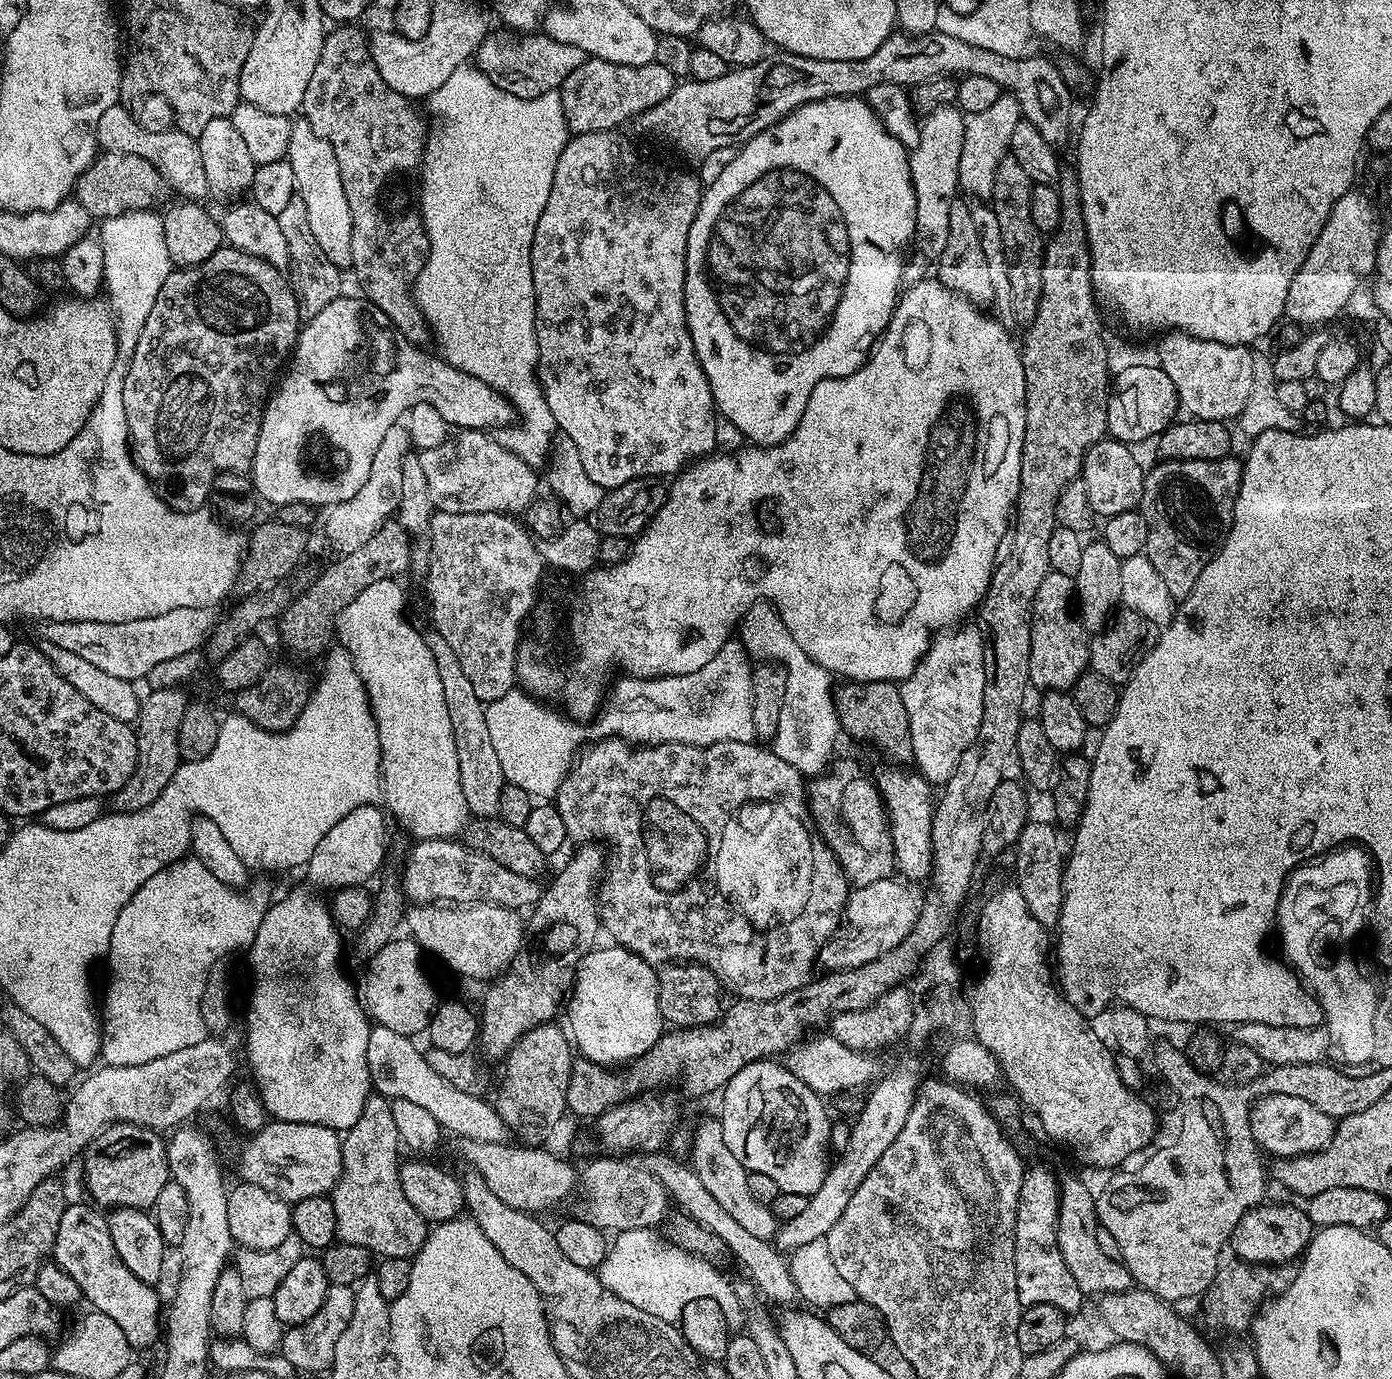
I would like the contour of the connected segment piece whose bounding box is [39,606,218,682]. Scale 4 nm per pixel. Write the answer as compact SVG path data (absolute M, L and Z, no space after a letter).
M212 606L202 608L179 608L166 610L166 614L158 614L150 618L138 618L126 622L90 622L89 620L49 620L41 623L40 636L45 645L53 644L62 650L70 650L70 654L78 654L78 658L86 658L94 666L106 670L106 674L114 674L114 678L143 681L161 662L170 658L179 658L181 654L200 652L208 641L208 636L215 628L218 619L217 609Z

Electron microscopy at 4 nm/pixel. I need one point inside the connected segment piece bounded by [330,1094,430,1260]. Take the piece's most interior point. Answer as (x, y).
(370, 1210)

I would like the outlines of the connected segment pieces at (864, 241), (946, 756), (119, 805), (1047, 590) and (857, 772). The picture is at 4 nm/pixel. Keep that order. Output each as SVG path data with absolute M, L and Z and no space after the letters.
M828 96L824 100L811 100L798 106L789 116L784 116L774 126L750 138L737 151L734 162L718 174L713 184L703 189L694 226L690 226L690 238L686 238L686 326L694 342L698 362L710 382L717 413L723 419L725 416L738 431L744 432L748 439L745 441L756 446L782 443L798 426L806 410L806 402L810 402L812 387L820 380L857 372L867 361L878 338L884 335L902 292L906 263L904 247L916 236L916 199L910 178L909 155L909 149L884 129L867 99Z
M944 648L940 656L923 656L914 670L899 685L902 703L910 718L910 738L912 739L912 760L921 776L933 786L942 786L954 774L958 758L974 742L978 726L982 726L982 690L986 690L986 670L980 672L980 655L984 648Z
M183 687L151 689L143 697L139 718L134 726L136 733L136 764L134 774L112 797L116 812L141 812L149 808L161 796L166 786L172 782L182 761L178 750L178 726L182 715L190 703L190 696Z
M1051 571L1042 578L1031 606L1032 637L1030 638L1031 687L1044 692L1068 692L1083 672L1089 671L1089 633L1074 611L1074 580L1066 574Z
M833 759L827 771L807 785L807 811L814 828L816 823L824 844L832 852L835 863L840 864L853 885L878 882L893 875L888 812L884 809L884 799L876 789L875 779L864 773L858 761Z

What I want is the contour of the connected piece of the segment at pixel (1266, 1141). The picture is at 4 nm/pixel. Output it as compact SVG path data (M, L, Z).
M1269 1094L1259 1099L1253 1105L1253 1111L1250 1114L1251 1134L1256 1140L1257 1145L1268 1155L1274 1154L1273 1157L1279 1159L1288 1159L1291 1156L1307 1155L1309 1152L1320 1151L1332 1140L1336 1130L1335 1117L1318 1110L1312 1102L1306 1098L1294 1098L1286 1094Z

